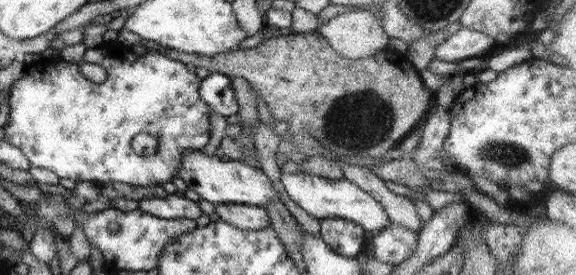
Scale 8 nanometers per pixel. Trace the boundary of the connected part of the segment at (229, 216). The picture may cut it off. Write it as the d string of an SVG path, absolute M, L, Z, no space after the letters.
M217 203L214 211L220 220L228 222L241 230L261 230L270 226L270 218L266 209L260 206L251 206L235 203Z

